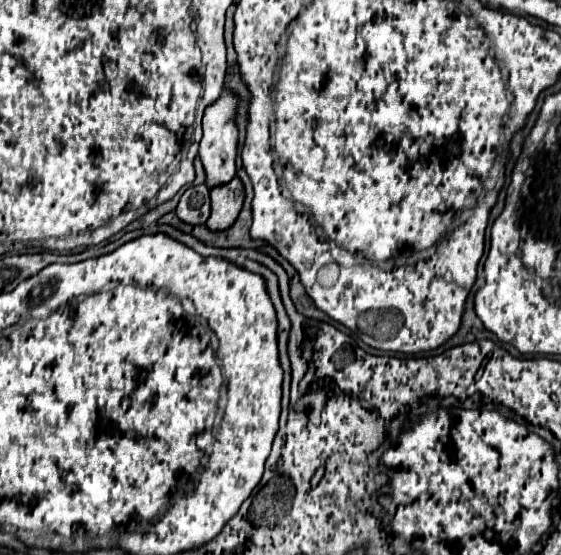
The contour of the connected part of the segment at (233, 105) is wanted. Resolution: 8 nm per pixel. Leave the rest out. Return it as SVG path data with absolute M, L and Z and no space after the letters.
M224 90L218 100L214 100L202 120L202 142L200 142L200 158L206 170L208 186L218 186L226 184L236 176L236 156L238 156L238 124L236 124L236 114L240 106L240 96L234 90Z

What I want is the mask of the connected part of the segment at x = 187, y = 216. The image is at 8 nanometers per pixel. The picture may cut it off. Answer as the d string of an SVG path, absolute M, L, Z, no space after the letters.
M204 184L186 188L178 202L176 214L188 224L204 224L210 216L210 188Z

